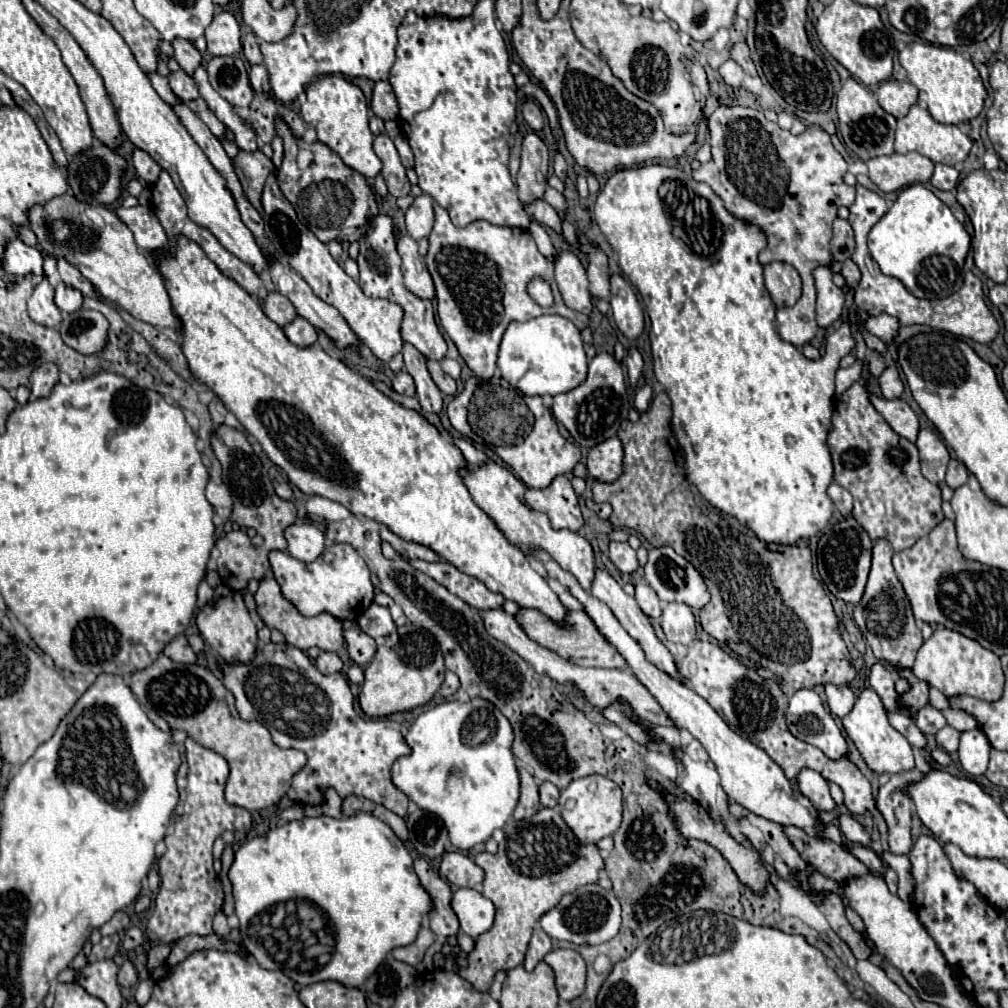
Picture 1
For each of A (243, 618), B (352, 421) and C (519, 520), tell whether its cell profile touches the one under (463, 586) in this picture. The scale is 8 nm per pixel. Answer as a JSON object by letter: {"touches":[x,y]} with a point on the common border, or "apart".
{"A":"apart","B":{"touches":[474,577]},"C":"apart"}

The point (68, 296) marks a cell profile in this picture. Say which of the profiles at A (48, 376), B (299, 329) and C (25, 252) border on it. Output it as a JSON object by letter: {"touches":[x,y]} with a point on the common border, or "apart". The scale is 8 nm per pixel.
{"A":"apart","B":"apart","C":"apart"}

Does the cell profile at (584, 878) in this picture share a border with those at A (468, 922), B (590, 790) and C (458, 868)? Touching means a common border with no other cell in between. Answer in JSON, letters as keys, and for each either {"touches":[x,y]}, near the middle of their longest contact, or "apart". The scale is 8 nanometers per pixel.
{"A":{"touches":[494,912]},"B":{"touches":[571,829]},"C":{"touches":[481,868]}}

